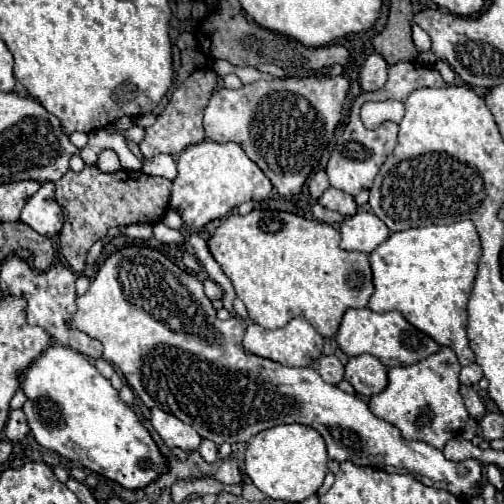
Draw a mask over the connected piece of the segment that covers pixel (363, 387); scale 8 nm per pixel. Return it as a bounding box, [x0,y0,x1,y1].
[345,354,387,396]

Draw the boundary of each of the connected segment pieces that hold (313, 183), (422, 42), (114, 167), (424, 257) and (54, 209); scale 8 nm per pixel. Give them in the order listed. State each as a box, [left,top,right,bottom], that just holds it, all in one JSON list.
[[309,170,329,198],[413,24,431,50],[97,150,121,172],[369,220,481,366],[21,184,63,236]]

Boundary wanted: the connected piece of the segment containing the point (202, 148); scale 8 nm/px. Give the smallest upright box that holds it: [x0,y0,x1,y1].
[169,140,273,226]

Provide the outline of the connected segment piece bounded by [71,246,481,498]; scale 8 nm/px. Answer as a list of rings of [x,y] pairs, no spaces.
[[[127,246],[111,254],[99,268],[89,290],[77,298],[77,314],[71,324],[103,344],[103,358],[123,372],[127,384],[147,408],[157,408],[157,402],[161,400],[173,416],[195,426],[201,438],[207,438],[217,446],[223,442],[249,442],[251,436],[265,428],[297,422],[315,428],[325,438],[329,458],[337,462],[351,460],[359,466],[406,471],[414,476],[421,474],[435,482],[446,482],[448,492],[463,498],[469,498],[473,494],[473,486],[481,482],[481,464],[477,460],[463,460],[461,464],[449,462],[441,450],[425,442],[405,440],[393,424],[373,416],[357,394],[347,394],[337,386],[327,384],[317,370],[289,368],[245,352],[241,346],[245,334],[243,320],[235,316],[231,316],[231,320],[219,320],[211,300],[203,294],[203,284],[153,248]]]

